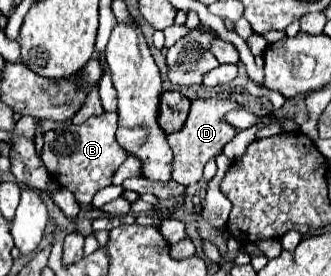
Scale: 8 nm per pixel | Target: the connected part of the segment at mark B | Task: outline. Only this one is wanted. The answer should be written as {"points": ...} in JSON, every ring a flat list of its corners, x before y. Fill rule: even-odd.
{"points":[[105,111,103,115,89,117,83,125,67,125,63,129,47,131,43,135,43,163,47,171,51,173,51,179,57,181,61,187,69,189,79,205,91,205,93,195,109,187,113,183,115,171,125,161,127,153,123,153,123,147,115,141,115,129,117,129,117,113]]}

